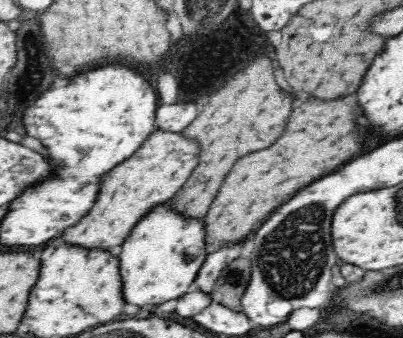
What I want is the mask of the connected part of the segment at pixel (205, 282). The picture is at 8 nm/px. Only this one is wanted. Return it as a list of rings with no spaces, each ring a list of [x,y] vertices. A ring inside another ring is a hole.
[[[242,242],[240,244],[234,244],[234,246],[230,246],[230,248],[220,248],[220,250],[216,250],[216,252],[212,252],[212,254],[208,254],[208,258],[206,258],[206,262],[202,264],[202,268],[200,268],[200,274],[196,276],[196,286],[198,286],[198,290],[204,290],[206,294],[214,288],[214,284],[216,284],[216,280],[218,280],[218,276],[224,267],[227,264],[230,264],[234,258],[238,258],[240,256],[240,252],[242,252]]]

